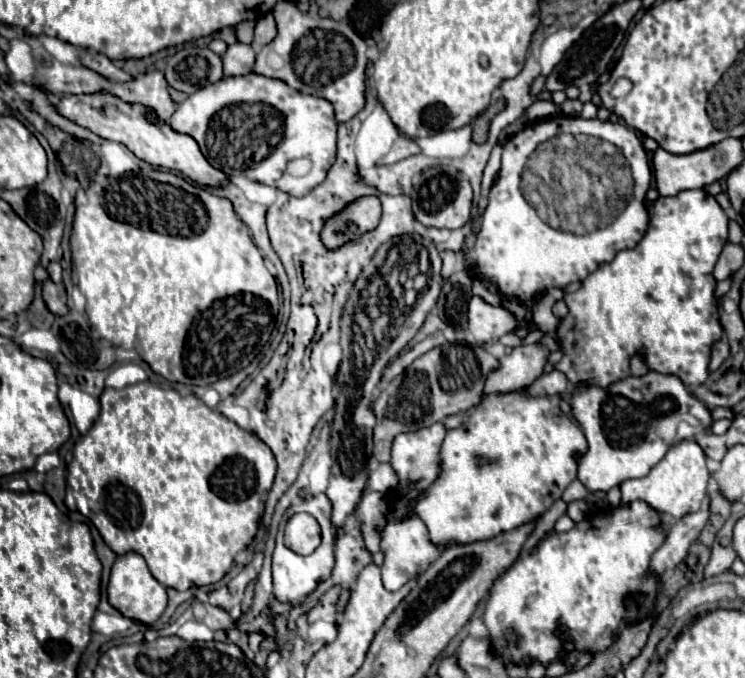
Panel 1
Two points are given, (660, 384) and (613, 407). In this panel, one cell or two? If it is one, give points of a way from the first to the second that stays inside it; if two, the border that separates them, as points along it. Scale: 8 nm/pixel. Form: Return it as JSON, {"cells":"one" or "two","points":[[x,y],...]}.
{"cells":"one","points":[[622,415]]}

